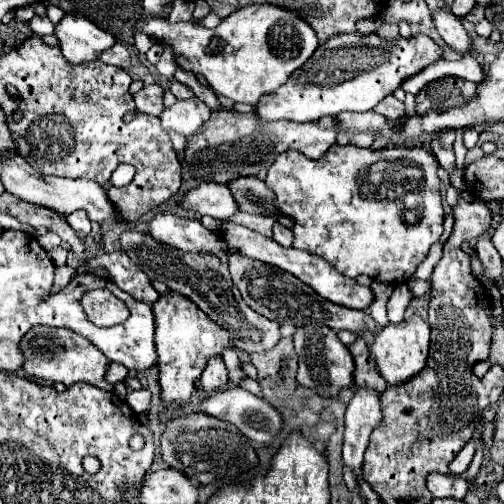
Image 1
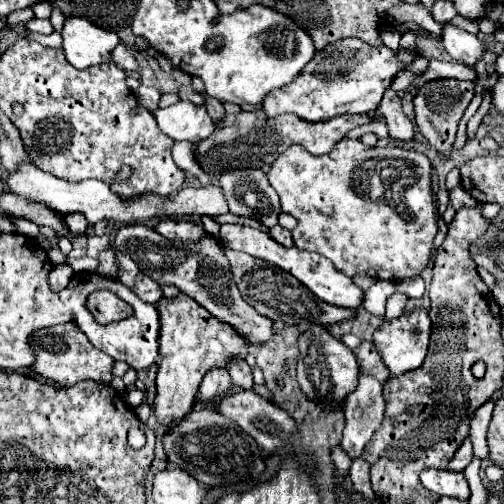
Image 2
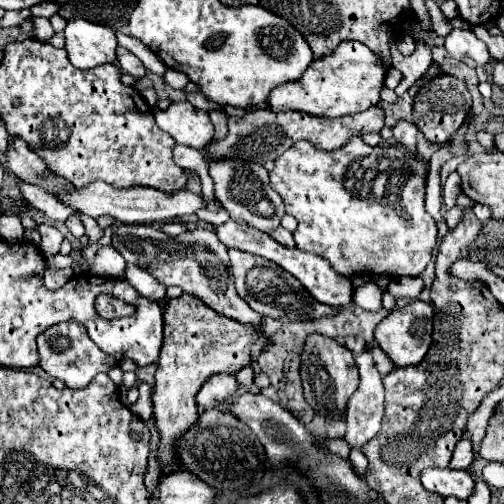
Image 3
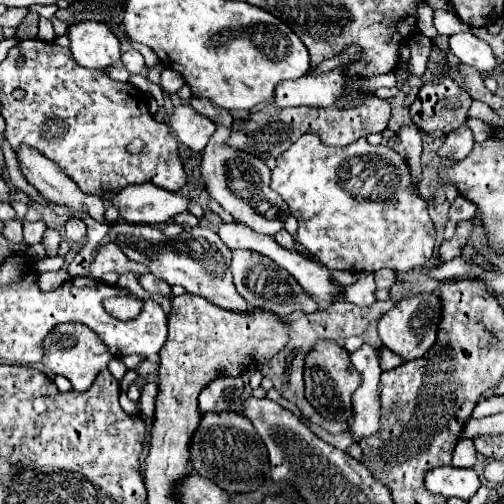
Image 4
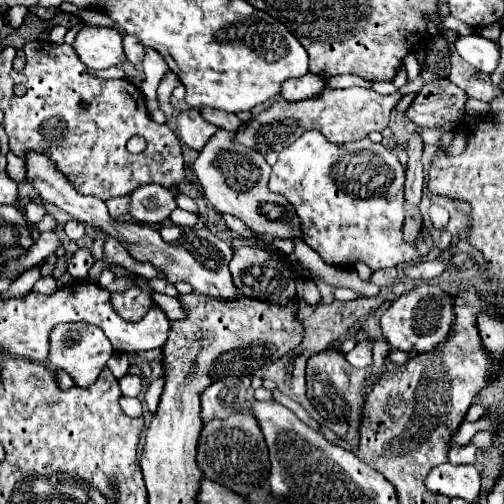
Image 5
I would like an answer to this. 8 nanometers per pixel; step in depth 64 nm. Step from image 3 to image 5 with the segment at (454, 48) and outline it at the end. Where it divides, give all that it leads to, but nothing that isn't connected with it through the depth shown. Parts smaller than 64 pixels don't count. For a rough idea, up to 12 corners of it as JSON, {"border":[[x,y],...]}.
{"border":[[478,34],[460,36],[454,48],[484,74],[498,66],[500,50]]}

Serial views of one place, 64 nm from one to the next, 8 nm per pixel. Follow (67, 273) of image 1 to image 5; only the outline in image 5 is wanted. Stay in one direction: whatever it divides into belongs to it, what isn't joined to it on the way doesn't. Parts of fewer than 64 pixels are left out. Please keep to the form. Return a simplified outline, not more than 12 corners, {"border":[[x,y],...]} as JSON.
{"border":[[42,276],[34,290],[42,294],[56,292],[58,278]]}

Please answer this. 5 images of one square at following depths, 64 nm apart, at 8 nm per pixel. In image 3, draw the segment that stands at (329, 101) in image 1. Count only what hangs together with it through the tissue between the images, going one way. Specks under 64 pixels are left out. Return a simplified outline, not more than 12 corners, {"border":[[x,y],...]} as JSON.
{"border":[[340,42],[268,96],[272,112],[344,116],[378,106],[388,66]]}

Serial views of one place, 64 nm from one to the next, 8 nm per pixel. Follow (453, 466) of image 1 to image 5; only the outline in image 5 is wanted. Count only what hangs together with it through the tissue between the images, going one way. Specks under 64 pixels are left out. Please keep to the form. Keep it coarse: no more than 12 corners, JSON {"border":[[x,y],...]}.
{"border":[[452,446],[448,460],[452,464],[474,464],[476,446]]}

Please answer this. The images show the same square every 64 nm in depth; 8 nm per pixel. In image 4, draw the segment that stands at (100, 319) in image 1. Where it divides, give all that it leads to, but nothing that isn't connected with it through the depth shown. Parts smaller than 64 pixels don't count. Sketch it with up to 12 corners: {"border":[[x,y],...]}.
{"border":[[136,296],[104,300],[104,310],[120,320],[136,318],[142,300]]}

